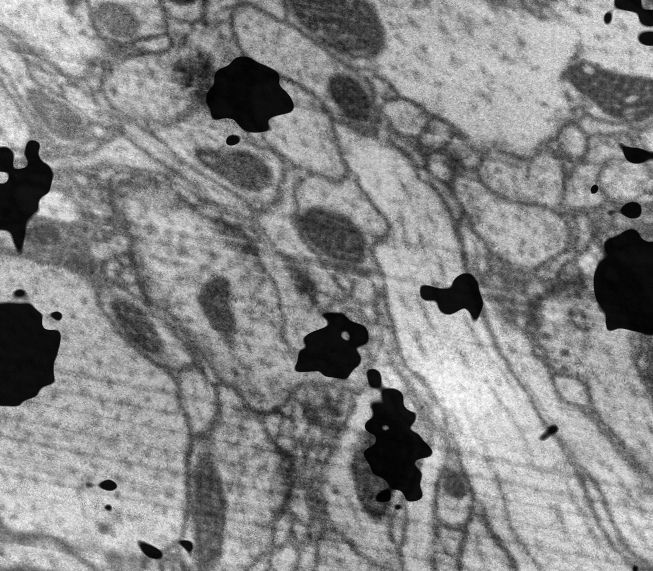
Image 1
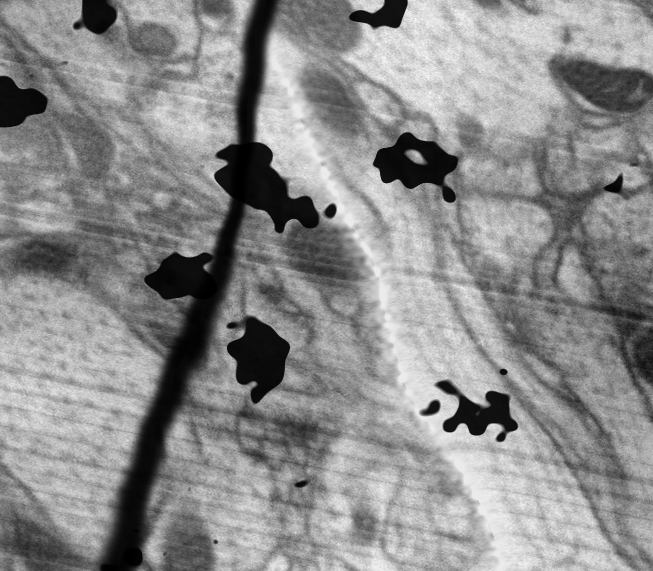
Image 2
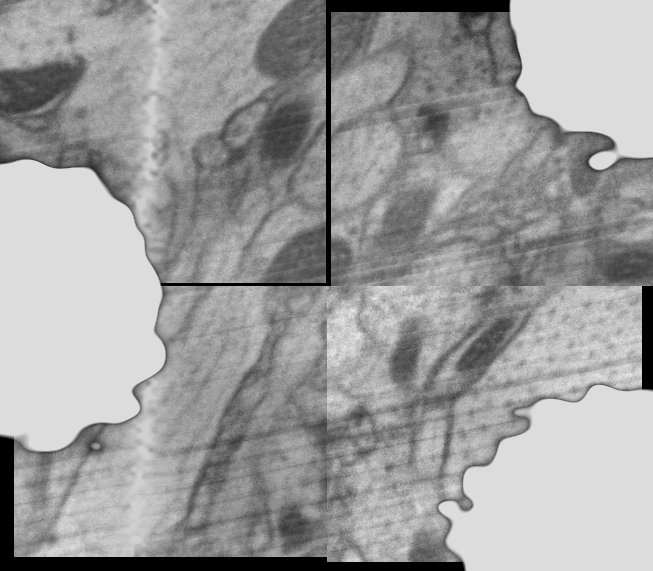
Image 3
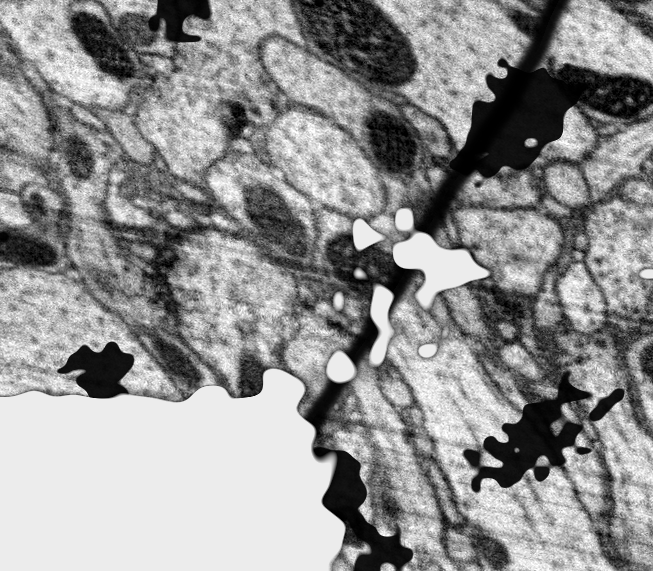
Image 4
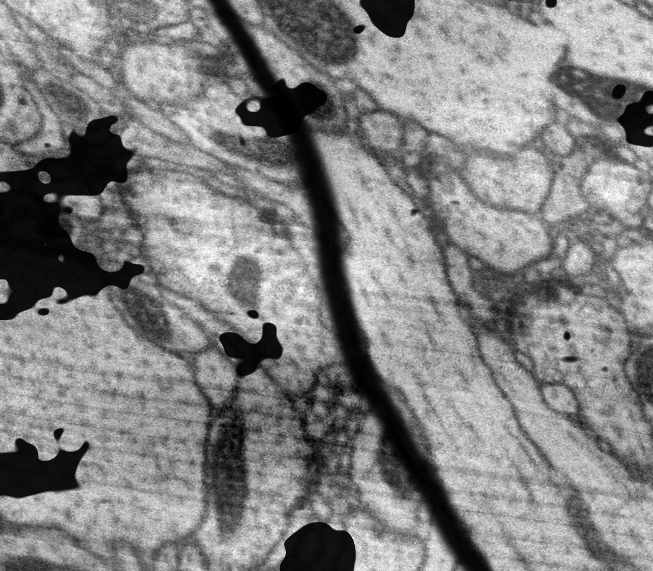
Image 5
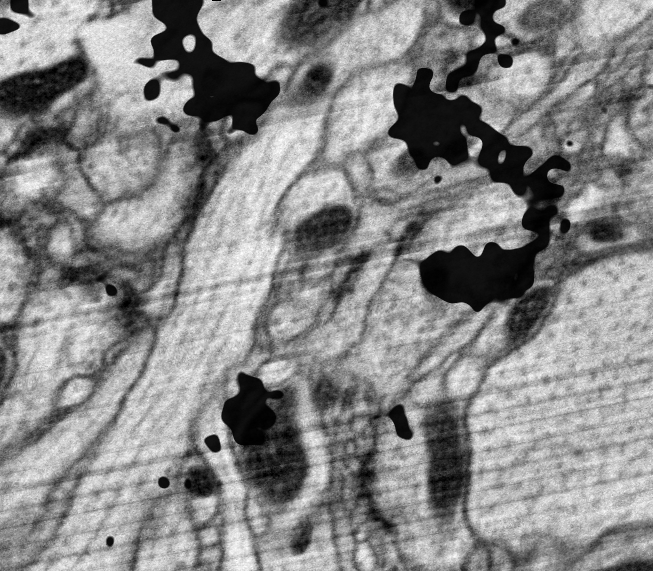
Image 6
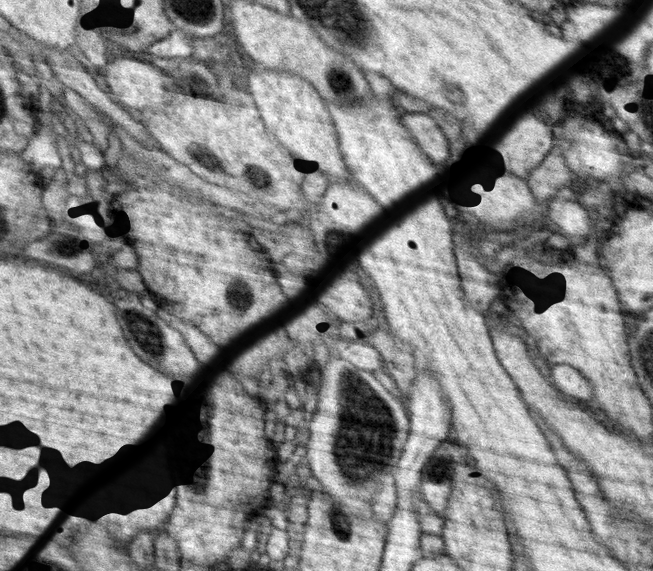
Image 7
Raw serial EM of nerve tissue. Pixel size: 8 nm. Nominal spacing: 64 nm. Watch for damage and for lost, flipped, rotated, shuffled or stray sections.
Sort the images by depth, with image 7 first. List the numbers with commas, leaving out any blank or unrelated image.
7, 6, 5, 1, 2, 3, 4

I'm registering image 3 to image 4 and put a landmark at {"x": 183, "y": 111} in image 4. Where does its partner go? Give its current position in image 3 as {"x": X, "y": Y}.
{"x": 484, "y": 126}

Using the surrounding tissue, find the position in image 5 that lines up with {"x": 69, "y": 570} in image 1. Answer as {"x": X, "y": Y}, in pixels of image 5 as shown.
{"x": 81, "y": 564}

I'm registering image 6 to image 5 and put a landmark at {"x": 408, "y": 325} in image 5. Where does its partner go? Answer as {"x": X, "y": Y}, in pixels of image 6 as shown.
{"x": 220, "y": 313}

